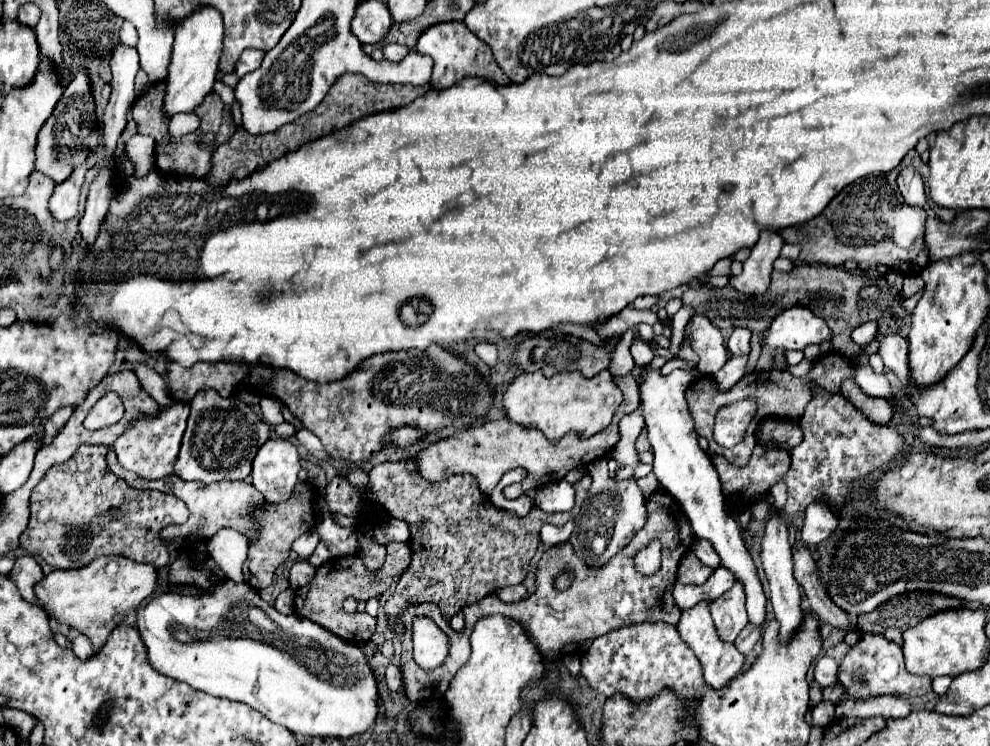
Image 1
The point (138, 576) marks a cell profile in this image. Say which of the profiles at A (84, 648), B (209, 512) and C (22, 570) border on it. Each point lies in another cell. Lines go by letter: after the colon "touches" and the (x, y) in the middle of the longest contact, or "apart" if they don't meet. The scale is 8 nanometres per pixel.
A: touches (89, 641)
B: apart
C: touches (35, 592)

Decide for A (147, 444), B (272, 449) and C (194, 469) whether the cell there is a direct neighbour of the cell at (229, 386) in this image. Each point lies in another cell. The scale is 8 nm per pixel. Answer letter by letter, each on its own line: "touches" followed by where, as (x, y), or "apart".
A: touches (181, 401)
B: apart
C: touches (209, 390)

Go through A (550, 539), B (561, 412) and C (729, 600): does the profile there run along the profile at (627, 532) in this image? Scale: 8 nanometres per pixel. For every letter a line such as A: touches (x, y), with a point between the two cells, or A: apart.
A: touches (572, 529)
B: apart
C: apart

